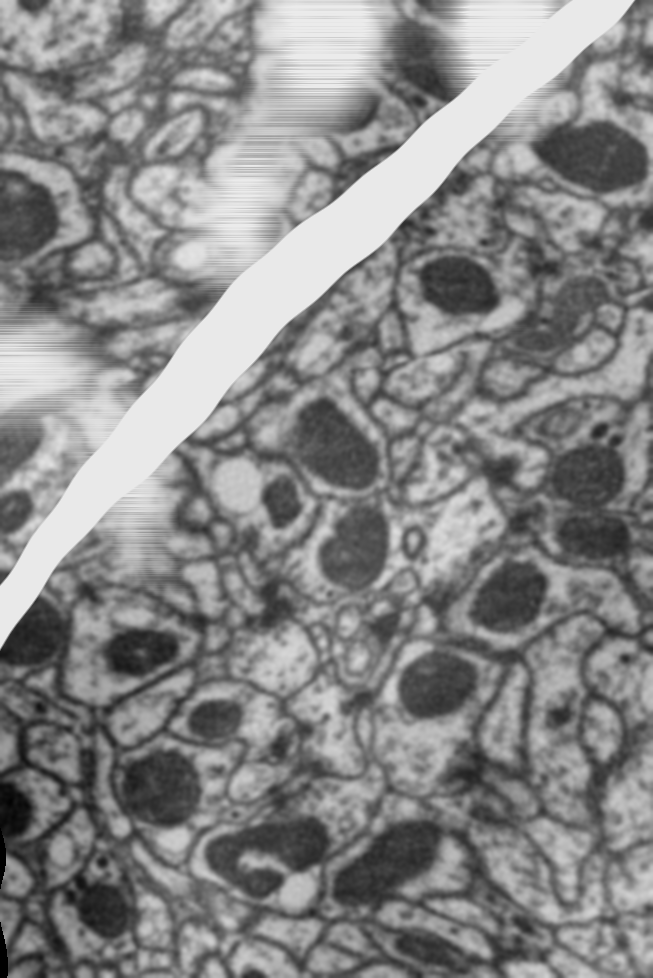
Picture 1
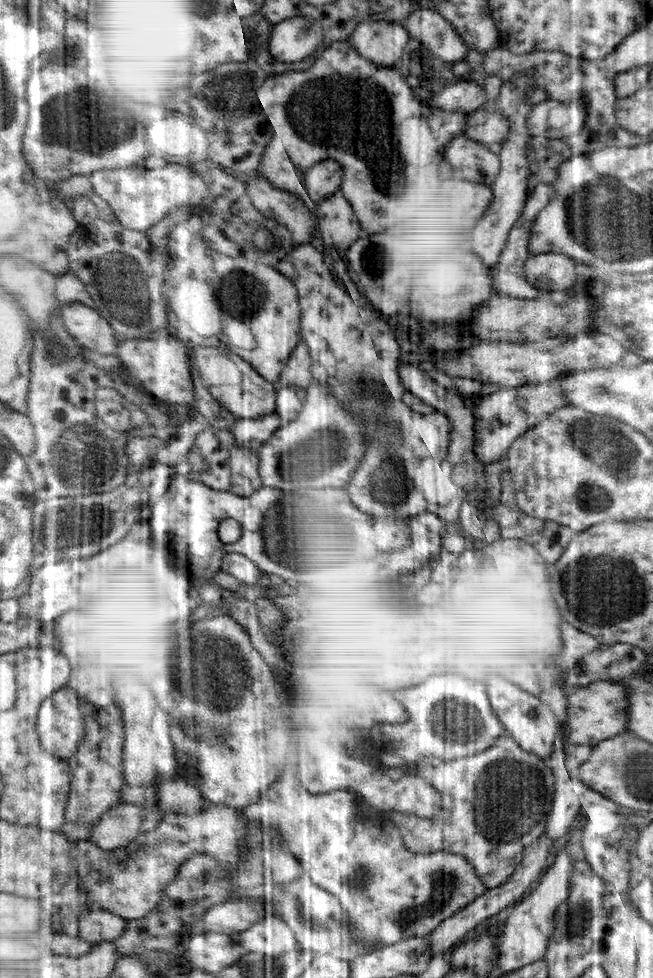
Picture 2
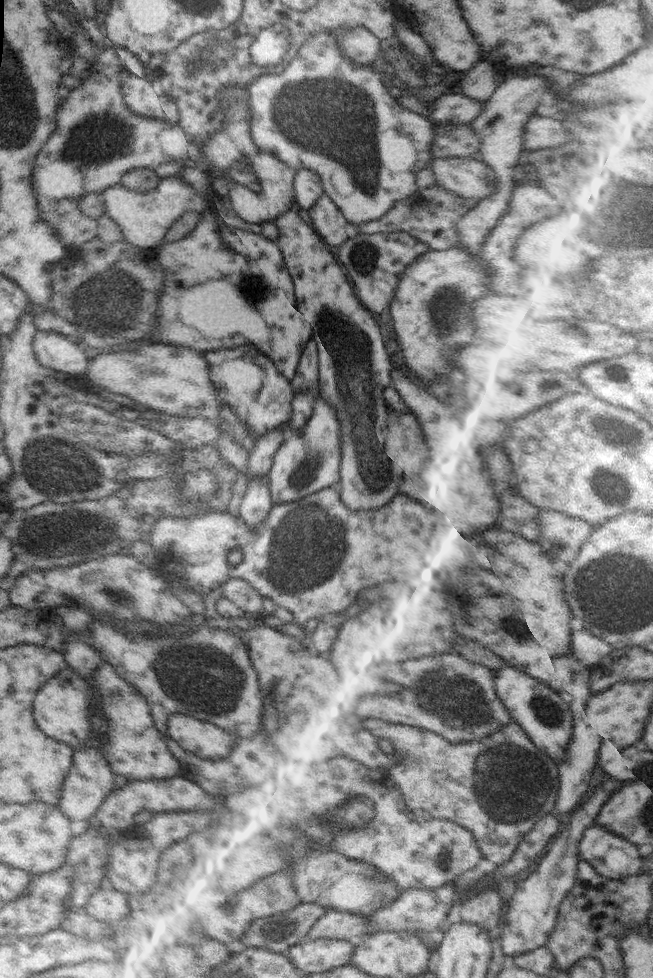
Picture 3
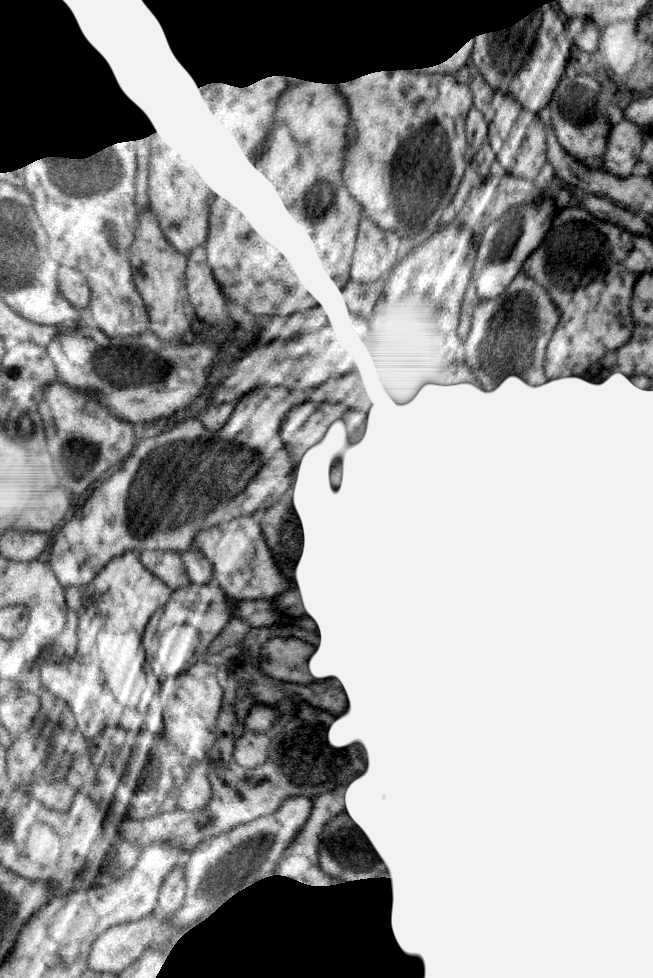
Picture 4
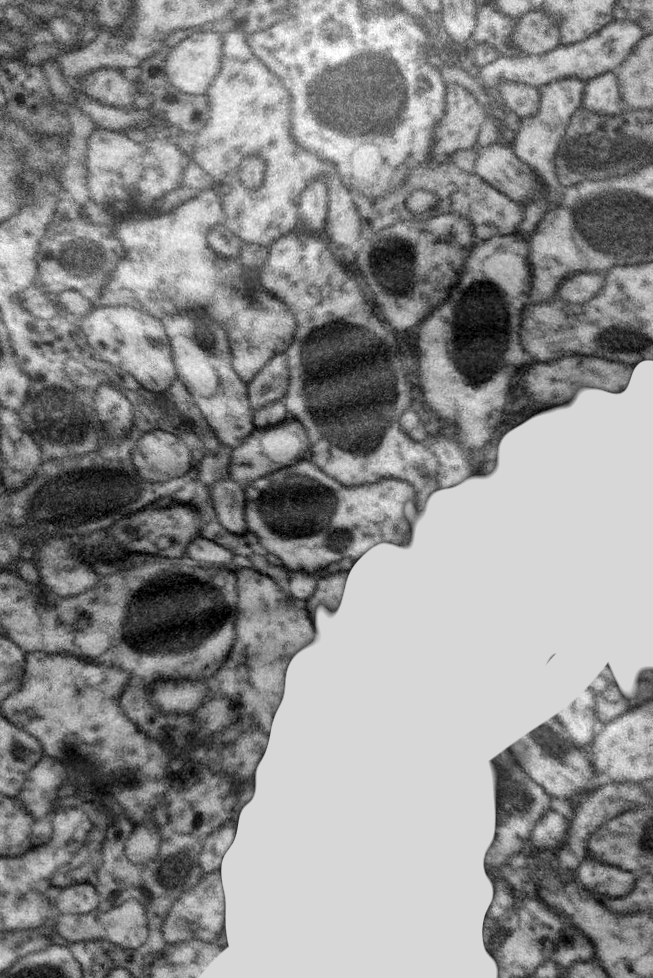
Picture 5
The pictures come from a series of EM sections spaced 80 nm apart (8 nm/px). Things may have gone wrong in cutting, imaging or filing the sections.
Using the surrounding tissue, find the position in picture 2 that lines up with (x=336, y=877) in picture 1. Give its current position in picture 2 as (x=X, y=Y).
(x=327, y=913)

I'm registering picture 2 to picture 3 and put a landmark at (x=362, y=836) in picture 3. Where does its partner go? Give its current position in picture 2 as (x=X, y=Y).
(x=361, y=881)

